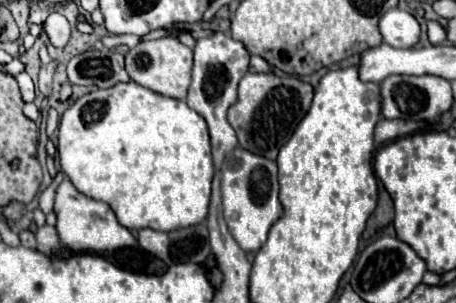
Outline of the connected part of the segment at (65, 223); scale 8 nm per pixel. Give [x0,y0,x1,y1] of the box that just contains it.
[54,178,138,252]

